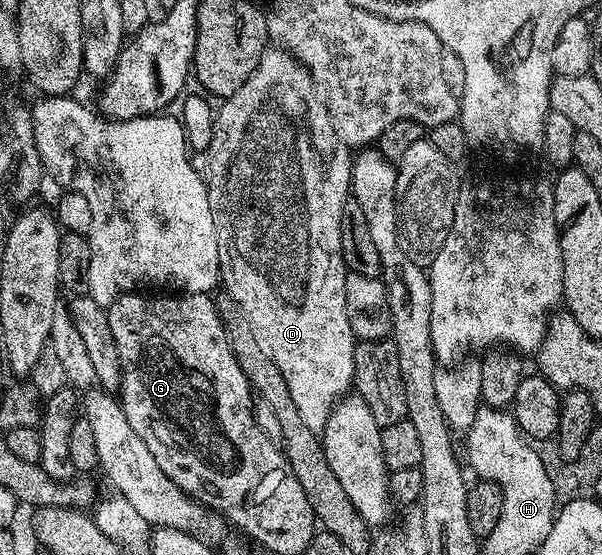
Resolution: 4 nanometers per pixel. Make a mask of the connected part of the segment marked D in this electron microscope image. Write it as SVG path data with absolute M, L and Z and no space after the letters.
M268 48L256 64L254 71L236 88L233 96L225 99L217 107L214 115L214 135L208 151L210 157L210 175L205 175L208 204L212 212L212 224L216 224L216 240L218 241L218 272L220 286L225 293L244 312L248 324L252 324L252 332L256 340L260 340L260 348L272 356L276 368L284 376L288 384L288 392L292 396L292 404L296 404L296 412L300 412L300 420L309 430L321 432L326 426L328 416L339 401L351 393L354 386L354 347L356 339L352 332L352 324L348 324L348 308L344 300L344 284L348 273L346 262L342 259L342 213L351 197L351 163L352 150L336 132L330 119L326 103L314 86L312 76L298 59L293 58L287 50Z

